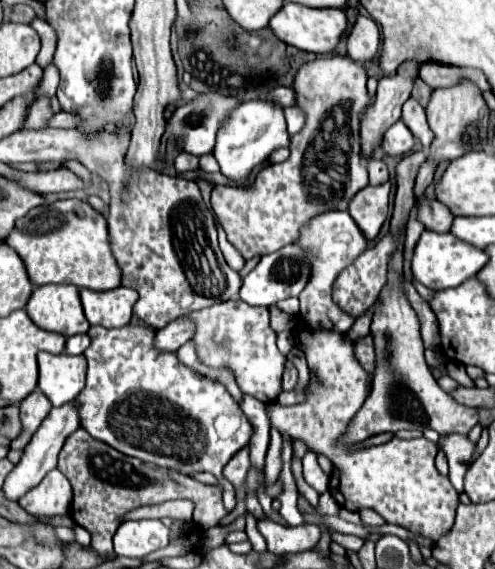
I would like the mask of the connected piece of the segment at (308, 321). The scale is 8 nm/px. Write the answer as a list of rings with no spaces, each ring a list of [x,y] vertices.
[[[328,211],[312,219],[312,225],[304,227],[300,239],[296,241],[304,249],[312,251],[312,279],[308,281],[308,287],[300,293],[300,313],[298,313],[298,327],[308,331],[336,331],[346,335],[350,327],[354,325],[354,317],[348,315],[344,309],[340,309],[332,299],[332,285],[338,279],[340,271],[344,271],[348,265],[352,265],[358,255],[362,255],[368,249],[368,239],[356,225],[356,221],[350,217],[348,211]]]

